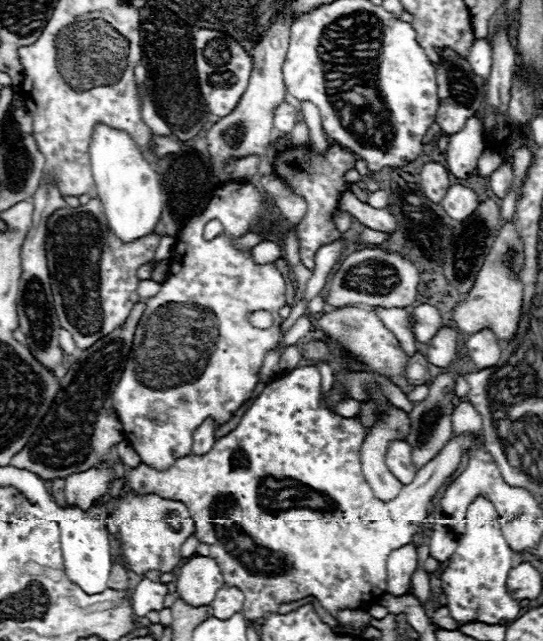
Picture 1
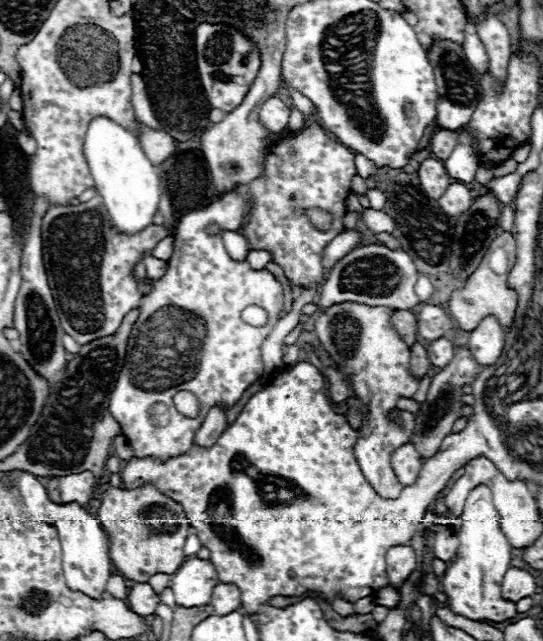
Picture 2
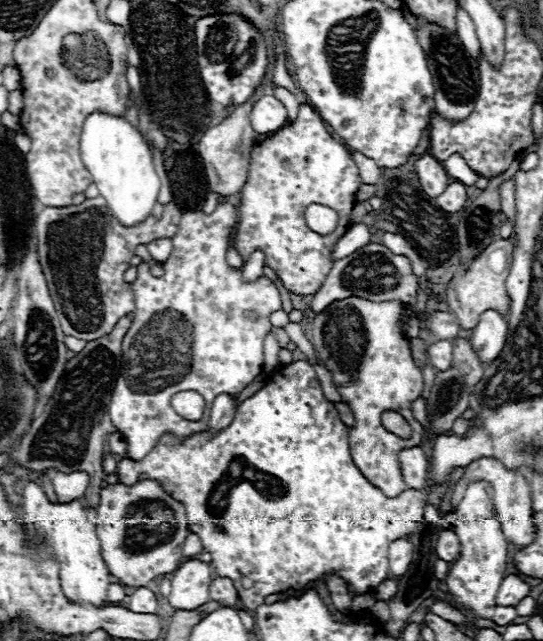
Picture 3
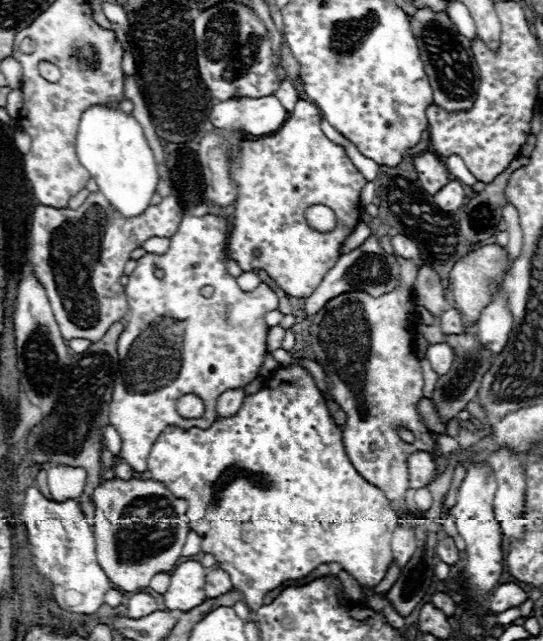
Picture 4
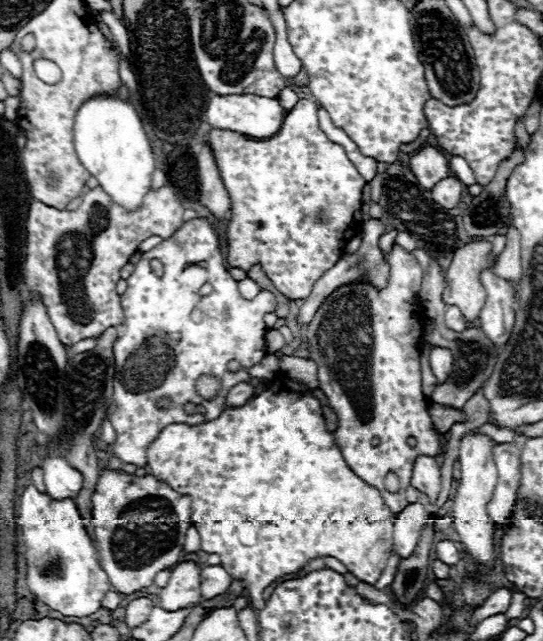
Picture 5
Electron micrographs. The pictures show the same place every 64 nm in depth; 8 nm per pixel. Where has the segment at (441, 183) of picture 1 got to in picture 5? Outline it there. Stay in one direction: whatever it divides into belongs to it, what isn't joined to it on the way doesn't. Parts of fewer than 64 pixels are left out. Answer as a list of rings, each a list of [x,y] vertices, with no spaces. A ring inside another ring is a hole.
[[[426,146],[418,154],[414,154],[410,158],[410,168],[418,178],[420,186],[426,190],[432,190],[436,182],[444,180],[450,174],[446,156],[434,146]]]

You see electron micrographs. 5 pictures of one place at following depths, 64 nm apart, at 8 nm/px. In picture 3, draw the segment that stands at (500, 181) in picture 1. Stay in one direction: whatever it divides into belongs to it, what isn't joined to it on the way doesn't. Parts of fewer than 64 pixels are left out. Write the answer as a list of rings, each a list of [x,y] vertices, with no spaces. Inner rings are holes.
[[[510,178],[510,180],[506,180],[506,182],[500,184],[502,212],[504,212],[504,216],[506,216],[512,224],[514,224],[514,220],[516,220],[516,208],[514,208],[514,186],[516,186],[514,178]]]

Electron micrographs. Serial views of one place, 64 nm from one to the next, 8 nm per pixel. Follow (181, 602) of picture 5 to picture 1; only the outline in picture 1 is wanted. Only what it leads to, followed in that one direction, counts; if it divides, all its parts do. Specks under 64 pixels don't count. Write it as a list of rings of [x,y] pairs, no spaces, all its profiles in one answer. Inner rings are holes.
[[[192,556],[176,572],[176,596],[192,606],[208,606],[222,586],[224,576],[210,556]]]

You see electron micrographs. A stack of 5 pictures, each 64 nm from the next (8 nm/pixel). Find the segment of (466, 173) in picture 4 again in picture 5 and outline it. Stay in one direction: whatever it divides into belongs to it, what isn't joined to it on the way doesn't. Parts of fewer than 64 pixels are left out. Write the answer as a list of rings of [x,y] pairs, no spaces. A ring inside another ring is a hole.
[[[452,156],[448,162],[450,162],[450,172],[452,172],[462,184],[466,184],[466,186],[476,184],[474,172],[470,170],[470,166],[466,164],[464,158],[460,158],[460,156]]]

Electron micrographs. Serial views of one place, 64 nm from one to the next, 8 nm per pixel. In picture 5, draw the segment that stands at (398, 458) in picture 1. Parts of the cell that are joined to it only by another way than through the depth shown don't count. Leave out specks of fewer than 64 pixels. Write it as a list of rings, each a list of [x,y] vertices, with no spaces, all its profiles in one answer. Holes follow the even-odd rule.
[[[418,456],[412,468],[410,486],[428,494],[430,502],[436,500],[440,492],[440,464],[434,456]]]

